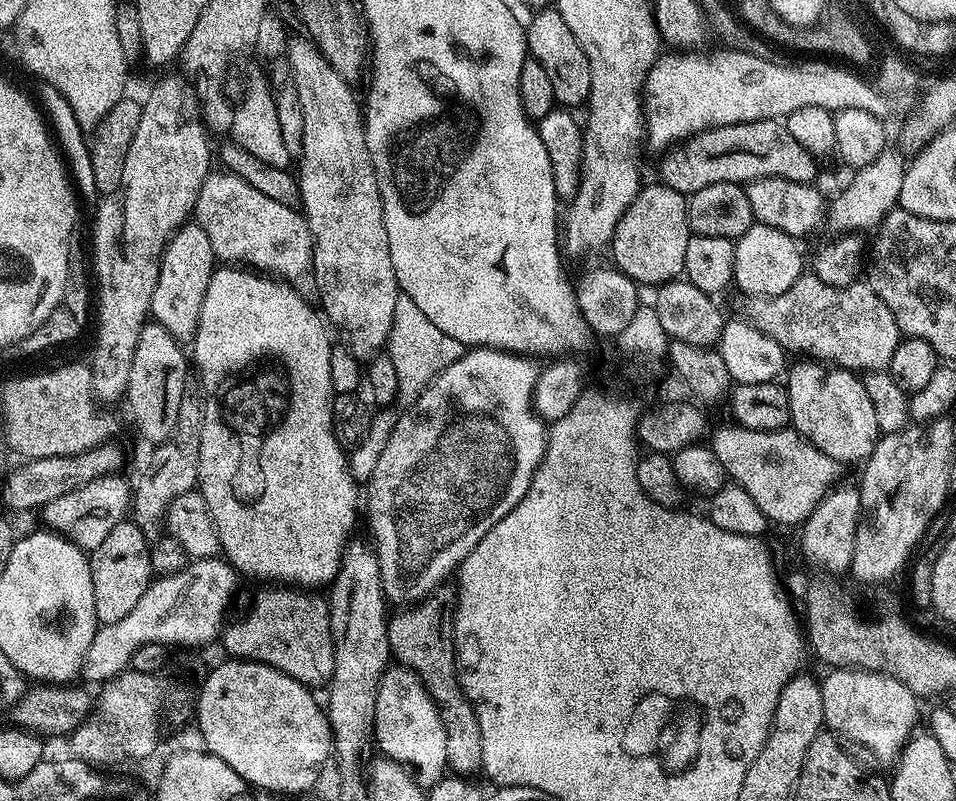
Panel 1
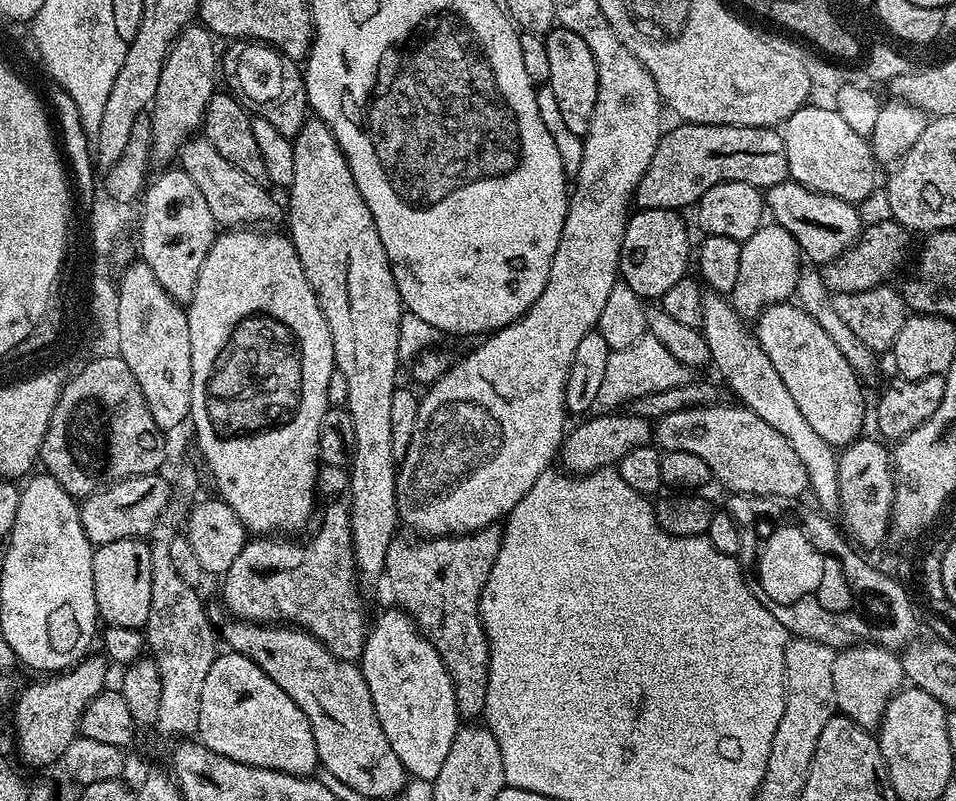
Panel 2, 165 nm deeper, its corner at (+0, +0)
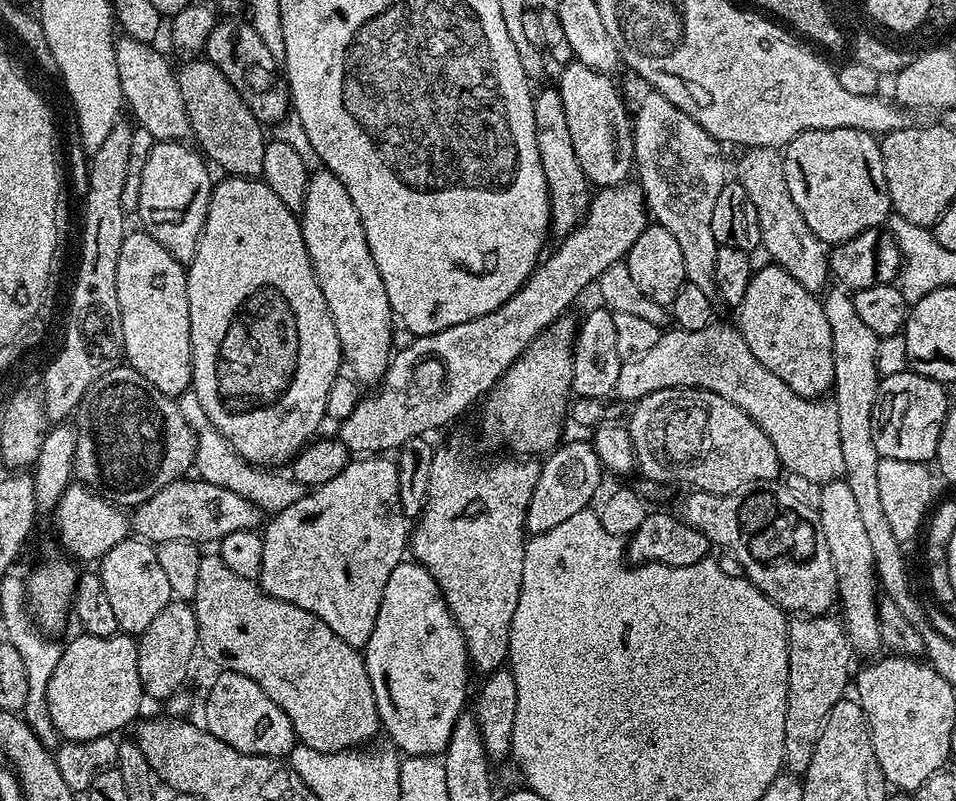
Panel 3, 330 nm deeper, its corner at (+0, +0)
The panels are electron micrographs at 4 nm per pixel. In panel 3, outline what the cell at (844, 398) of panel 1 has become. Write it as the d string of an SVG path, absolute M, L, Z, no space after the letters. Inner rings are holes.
M779 264L765 265L753 271L750 286L746 286L746 298L738 305L738 330L750 354L754 354L770 374L778 374L794 394L823 397L834 382L834 350L821 297L806 290L802 282L792 278Z

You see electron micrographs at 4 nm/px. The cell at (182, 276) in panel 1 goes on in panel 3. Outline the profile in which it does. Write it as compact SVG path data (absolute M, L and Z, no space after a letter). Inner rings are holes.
M162 140L153 143L150 150L150 158L146 158L146 166L142 166L142 194L138 198L138 206L135 215L140 216L139 227L159 242L166 246L170 254L178 263L189 265L196 256L198 238L202 234L202 226L206 222L206 214L210 206L212 189L214 187L214 176L208 173L209 165L205 157L195 147L187 148L187 143L179 140Z

